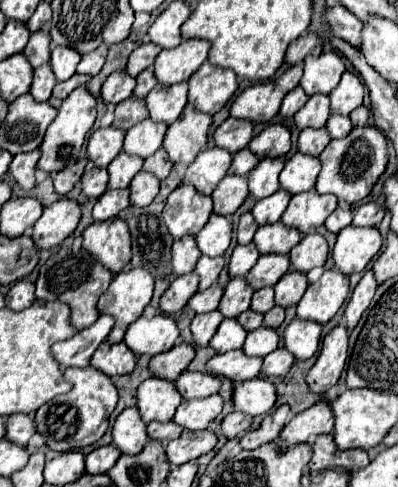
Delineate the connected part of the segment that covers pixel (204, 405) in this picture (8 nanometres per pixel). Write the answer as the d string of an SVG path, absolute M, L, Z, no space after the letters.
M219 394L201 400L183 400L177 408L173 422L187 430L205 430L221 412L223 400Z

